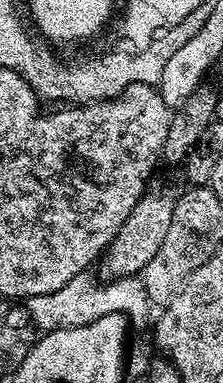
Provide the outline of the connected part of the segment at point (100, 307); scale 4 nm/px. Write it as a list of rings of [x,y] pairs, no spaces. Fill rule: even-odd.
[[[90,276],[74,277],[61,291],[53,291],[49,295],[37,295],[26,298],[28,310],[35,309],[33,321],[40,330],[72,329],[93,323],[113,312],[112,307],[122,307],[121,312],[132,326],[143,325],[147,321],[149,310],[147,291],[143,288],[142,280],[135,277],[122,277],[119,281],[108,280],[107,285],[94,285]],[[119,305],[127,305],[125,307]]]

